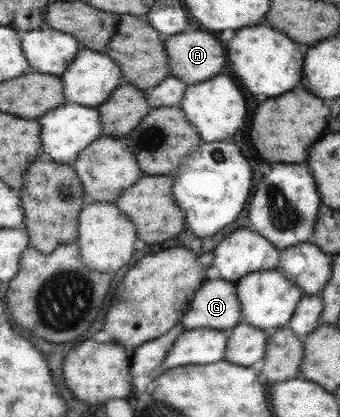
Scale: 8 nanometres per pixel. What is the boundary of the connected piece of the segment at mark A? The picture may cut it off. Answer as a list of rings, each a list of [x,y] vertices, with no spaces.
[[[189,31],[170,35],[163,44],[169,75],[187,86],[217,75],[225,65],[221,43],[207,33]]]

